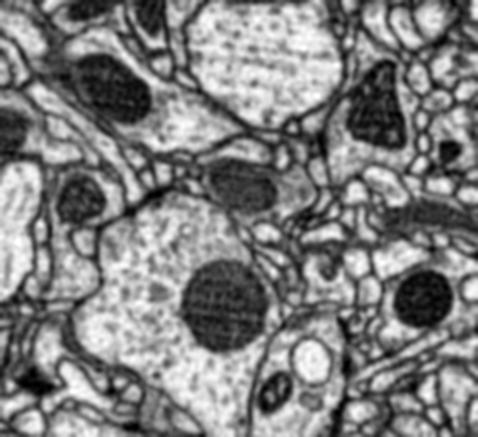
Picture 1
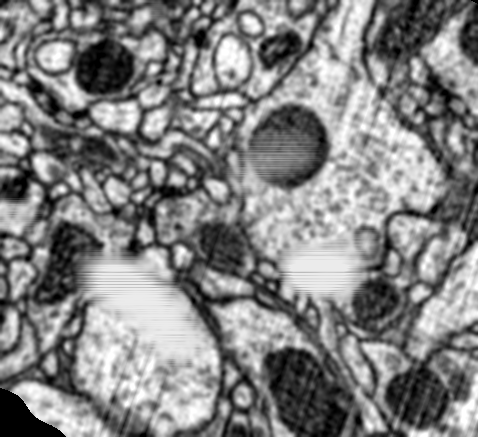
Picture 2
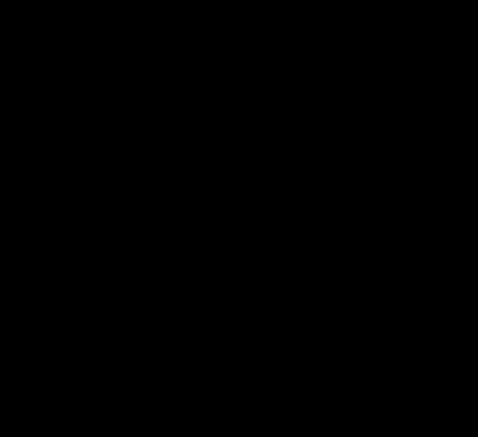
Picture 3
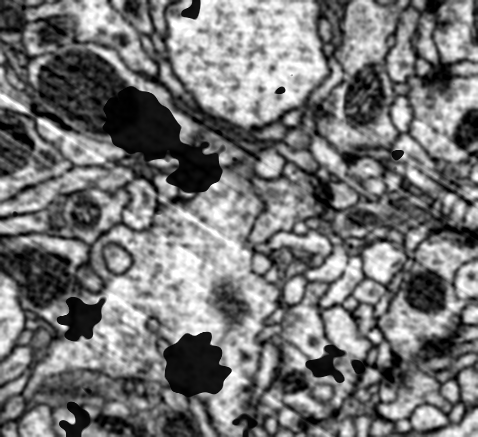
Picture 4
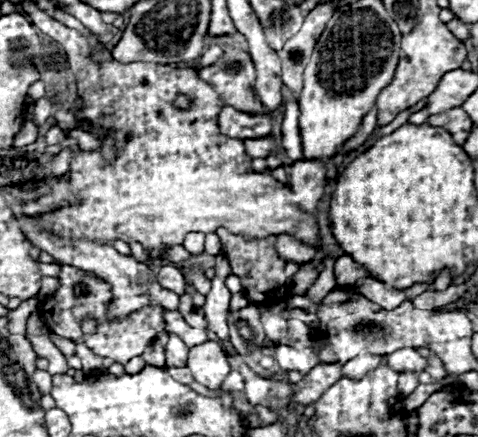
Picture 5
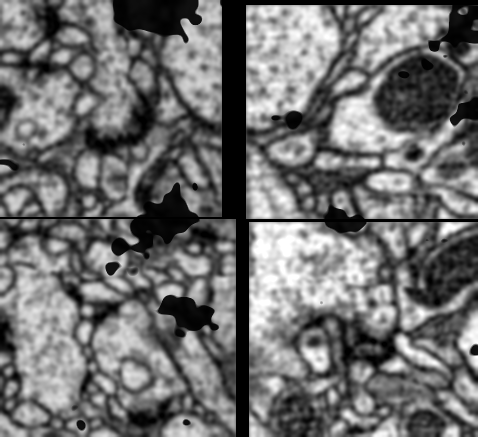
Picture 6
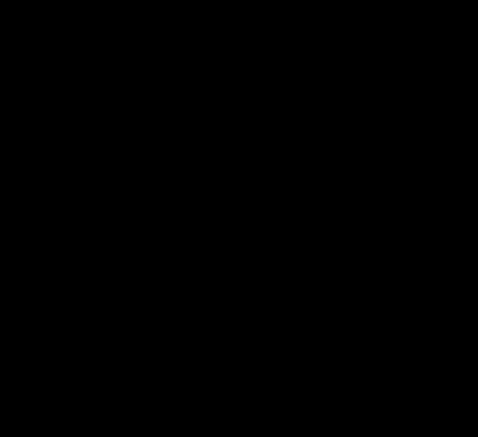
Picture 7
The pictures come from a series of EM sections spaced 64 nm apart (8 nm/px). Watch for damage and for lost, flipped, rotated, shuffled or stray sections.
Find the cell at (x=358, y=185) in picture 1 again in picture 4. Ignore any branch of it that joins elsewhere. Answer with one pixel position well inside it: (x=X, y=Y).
(x=377, y=187)

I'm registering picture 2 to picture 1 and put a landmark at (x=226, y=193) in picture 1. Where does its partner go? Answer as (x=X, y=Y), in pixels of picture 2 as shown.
(x=240, y=247)

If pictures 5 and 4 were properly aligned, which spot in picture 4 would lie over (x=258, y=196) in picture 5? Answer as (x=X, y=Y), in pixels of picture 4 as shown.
(x=218, y=198)

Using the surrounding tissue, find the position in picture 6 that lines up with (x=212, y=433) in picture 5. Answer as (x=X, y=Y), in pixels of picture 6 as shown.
(x=33, y=262)

